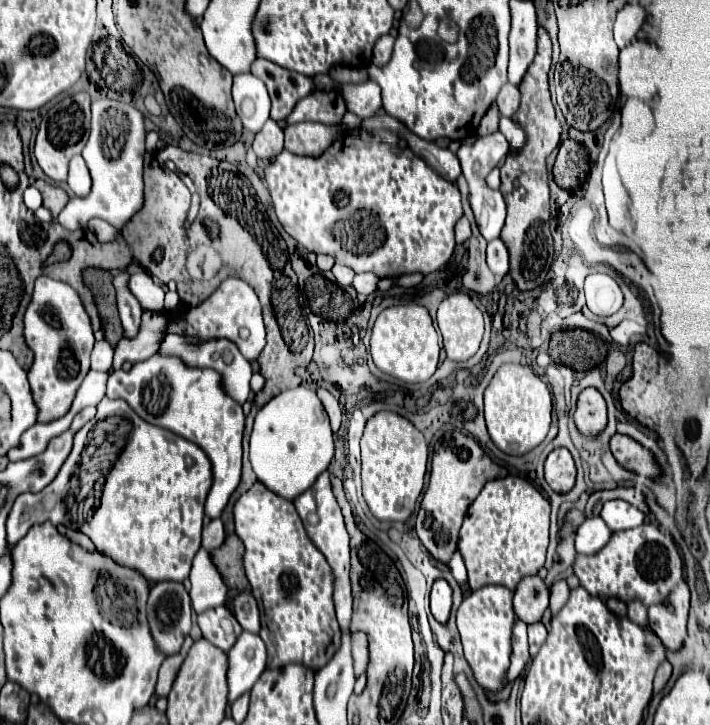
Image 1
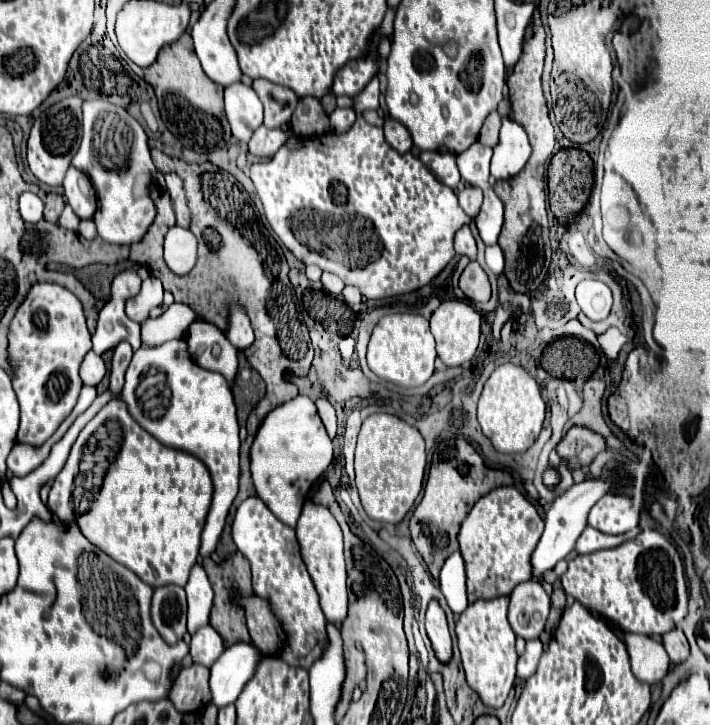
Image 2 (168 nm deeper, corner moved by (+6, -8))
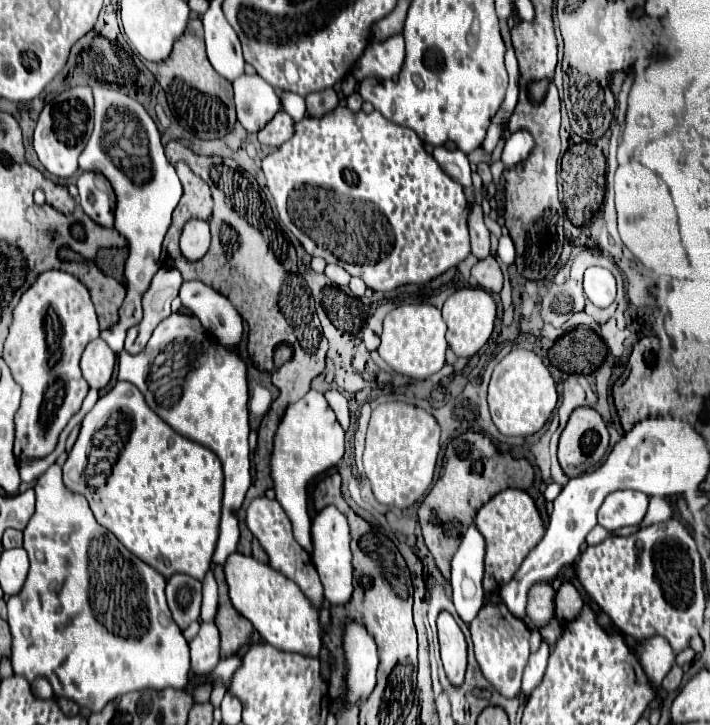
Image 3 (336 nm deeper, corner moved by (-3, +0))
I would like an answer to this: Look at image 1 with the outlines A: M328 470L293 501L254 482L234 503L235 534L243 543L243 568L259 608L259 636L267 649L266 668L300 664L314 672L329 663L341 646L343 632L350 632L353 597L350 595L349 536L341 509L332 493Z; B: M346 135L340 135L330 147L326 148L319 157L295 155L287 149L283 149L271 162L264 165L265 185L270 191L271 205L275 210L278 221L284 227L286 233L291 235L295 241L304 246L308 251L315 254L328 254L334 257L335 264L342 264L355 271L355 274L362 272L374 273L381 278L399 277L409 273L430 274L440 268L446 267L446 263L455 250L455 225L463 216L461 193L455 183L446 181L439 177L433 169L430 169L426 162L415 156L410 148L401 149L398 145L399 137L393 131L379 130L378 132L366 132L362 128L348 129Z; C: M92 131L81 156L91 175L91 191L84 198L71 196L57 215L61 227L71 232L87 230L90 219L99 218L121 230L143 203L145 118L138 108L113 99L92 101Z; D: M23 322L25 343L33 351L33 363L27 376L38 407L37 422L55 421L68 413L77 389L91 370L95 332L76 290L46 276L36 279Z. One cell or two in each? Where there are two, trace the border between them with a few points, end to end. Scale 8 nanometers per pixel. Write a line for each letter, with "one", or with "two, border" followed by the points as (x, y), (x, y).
A: two, border (293, 501), (305, 533), (326, 559), (335, 578), (333, 605), (342, 632)
B: one
C: one
D: one

